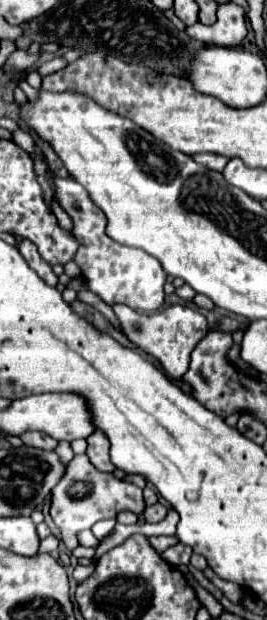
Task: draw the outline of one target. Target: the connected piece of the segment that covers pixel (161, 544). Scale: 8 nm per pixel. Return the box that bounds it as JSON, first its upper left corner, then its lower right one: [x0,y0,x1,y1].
[149,535,179,553]

